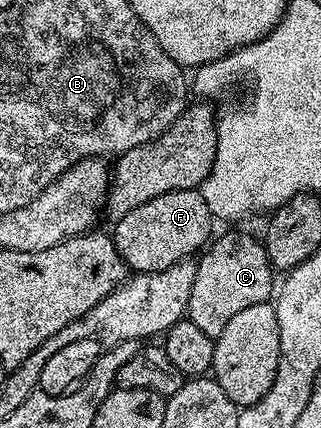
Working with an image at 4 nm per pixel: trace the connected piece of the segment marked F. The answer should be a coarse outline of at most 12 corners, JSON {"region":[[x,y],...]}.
{"region":[[200,190],[130,209],[111,237],[133,272],[170,269],[213,238]]}

